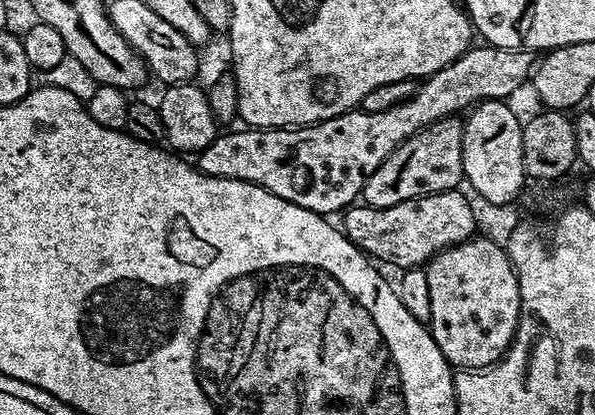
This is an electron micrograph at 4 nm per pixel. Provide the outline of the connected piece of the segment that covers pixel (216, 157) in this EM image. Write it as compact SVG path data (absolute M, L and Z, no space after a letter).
M492 46L470 47L455 62L443 66L433 76L424 77L422 88L418 87L413 95L402 104L385 108L382 112L363 112L354 110L345 112L322 124L298 126L296 128L271 128L262 130L246 127L245 132L222 131L196 157L195 166L203 174L228 180L242 180L263 186L271 194L283 198L287 202L295 202L295 206L303 206L303 210L311 210L315 214L340 213L354 203L353 200L365 191L367 178L379 170L379 166L407 138L411 138L419 130L429 128L435 122L447 120L472 109L482 100L505 100L512 92L521 88L521 83L530 79L535 68L535 56L532 51L523 48L495 48Z

